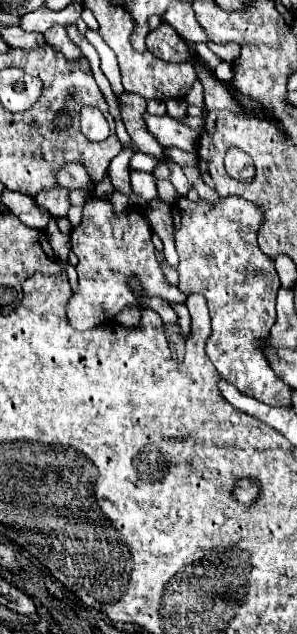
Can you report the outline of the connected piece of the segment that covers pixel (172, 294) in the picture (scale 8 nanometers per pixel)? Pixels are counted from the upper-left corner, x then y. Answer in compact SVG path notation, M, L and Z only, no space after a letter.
M94 197L86 201L82 221L70 233L70 243L78 257L76 273L80 285L68 303L68 319L80 331L112 321L124 307L140 307L140 295L132 291L128 283L130 277L140 281L140 289L148 297L162 297L178 303L184 303L188 297L164 277L154 257L150 221L144 213L136 211L136 207L126 207L124 211L116 213L112 203L106 199Z

